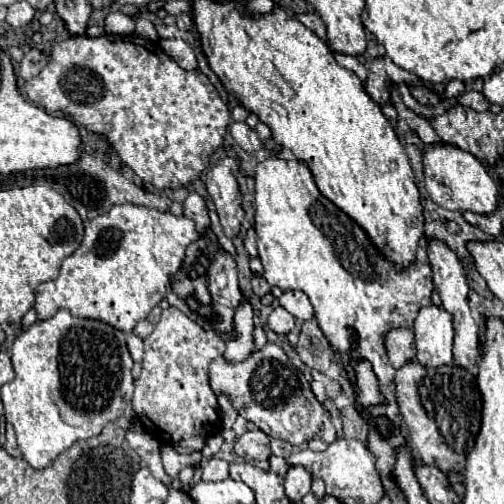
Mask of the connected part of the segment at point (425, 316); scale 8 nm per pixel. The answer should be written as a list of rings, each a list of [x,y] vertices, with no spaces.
[[[427,306],[415,318],[415,346],[417,360],[423,366],[451,364],[453,322],[451,314],[441,306]]]

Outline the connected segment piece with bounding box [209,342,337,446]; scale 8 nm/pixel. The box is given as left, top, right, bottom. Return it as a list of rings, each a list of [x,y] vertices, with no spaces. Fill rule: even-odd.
[[[267,342],[263,350],[253,352],[239,364],[229,364],[223,358],[213,360],[209,378],[215,392],[225,392],[231,398],[235,410],[249,422],[257,424],[259,430],[271,438],[285,440],[293,446],[301,446],[313,438],[327,444],[337,440],[331,416],[311,392],[307,378],[273,342]]]

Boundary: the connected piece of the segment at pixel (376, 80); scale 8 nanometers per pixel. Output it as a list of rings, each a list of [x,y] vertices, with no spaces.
[[[377,58],[369,66],[369,74],[365,80],[365,90],[367,94],[377,102],[377,104],[391,104],[391,92],[389,92],[389,78],[383,68],[383,58]]]

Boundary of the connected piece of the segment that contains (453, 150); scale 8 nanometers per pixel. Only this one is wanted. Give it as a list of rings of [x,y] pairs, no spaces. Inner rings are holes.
[[[433,144],[423,152],[423,174],[425,174],[425,190],[431,200],[447,210],[471,210],[489,214],[499,204],[499,188],[495,180],[489,176],[487,168],[471,154],[451,144]]]

